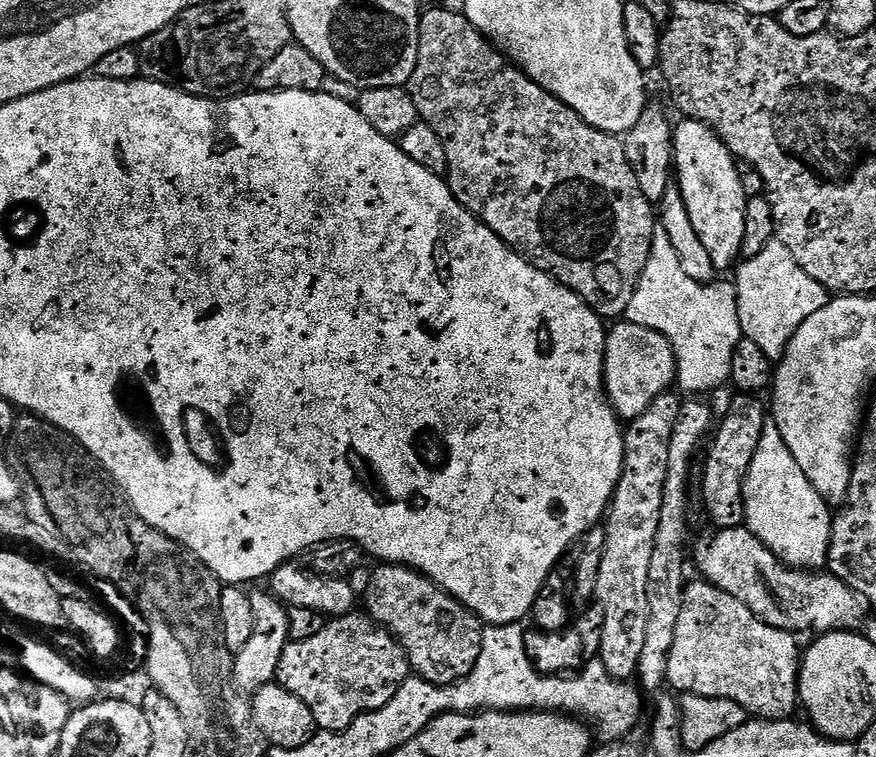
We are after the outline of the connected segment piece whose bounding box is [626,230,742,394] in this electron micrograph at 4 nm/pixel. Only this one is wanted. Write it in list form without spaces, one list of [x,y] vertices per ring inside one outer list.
[[[662,230],[652,235],[652,249],[628,303],[626,320],[629,324],[652,328],[667,338],[676,355],[675,383],[681,384],[688,394],[712,392],[729,383],[732,355],[742,339],[736,285],[700,284],[690,278]]]

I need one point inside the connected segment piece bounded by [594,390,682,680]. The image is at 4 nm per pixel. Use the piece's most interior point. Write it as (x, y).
(631, 525)

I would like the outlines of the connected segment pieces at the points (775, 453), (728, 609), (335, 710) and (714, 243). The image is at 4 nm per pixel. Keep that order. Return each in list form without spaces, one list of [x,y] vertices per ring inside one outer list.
[[[765,423],[764,433],[758,442],[758,450],[750,462],[748,476],[744,480],[744,524],[762,543],[790,568],[797,570],[820,570],[828,563],[828,551],[832,545],[832,522],[834,512],[814,490],[806,478],[802,466],[794,462],[794,454],[786,446],[778,426]]]
[[[703,578],[689,583],[680,598],[680,613],[678,614],[678,626],[674,626],[674,646],[670,646],[670,658],[668,659],[667,683],[677,688],[677,693],[690,696],[705,696],[706,698],[730,698],[730,702],[738,702],[753,717],[762,720],[787,720],[797,715],[798,697],[800,694],[800,665],[802,663],[802,648],[796,645],[797,637],[793,633],[775,628],[754,615],[751,610],[737,596],[726,594],[722,589],[715,588]]]
[[[353,610],[329,619],[314,638],[287,643],[275,679],[310,706],[317,729],[341,732],[362,714],[386,706],[409,676],[408,655],[399,640],[371,616]]]
[[[687,118],[681,121],[674,128],[674,172],[678,180],[680,176],[683,207],[716,269],[731,269],[737,263],[744,241],[748,205],[748,196],[740,181],[740,172],[736,169],[738,161],[707,124]]]

